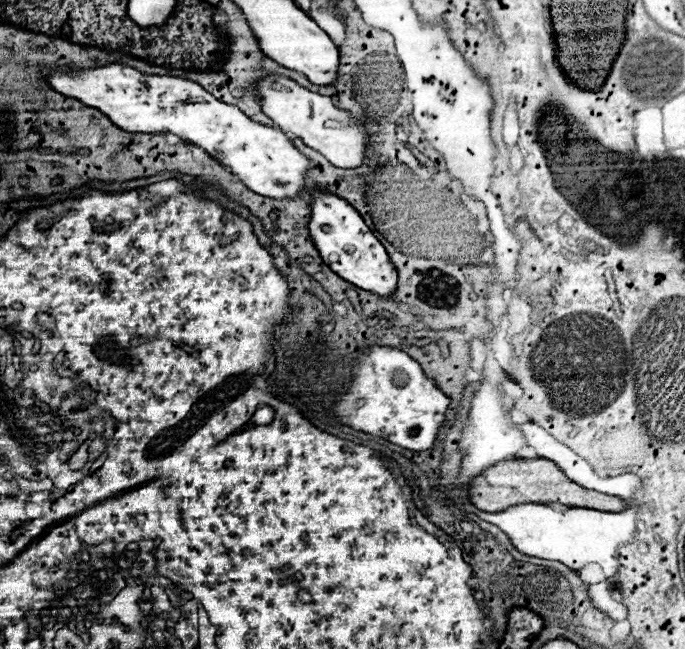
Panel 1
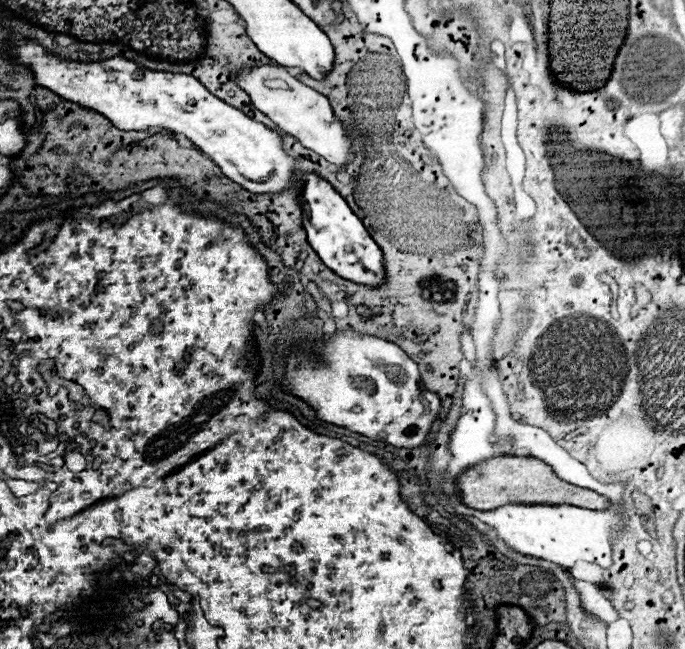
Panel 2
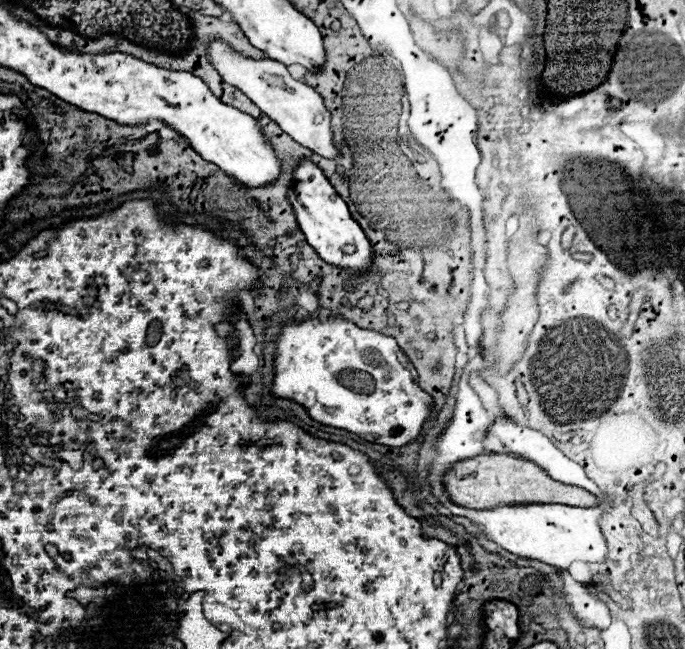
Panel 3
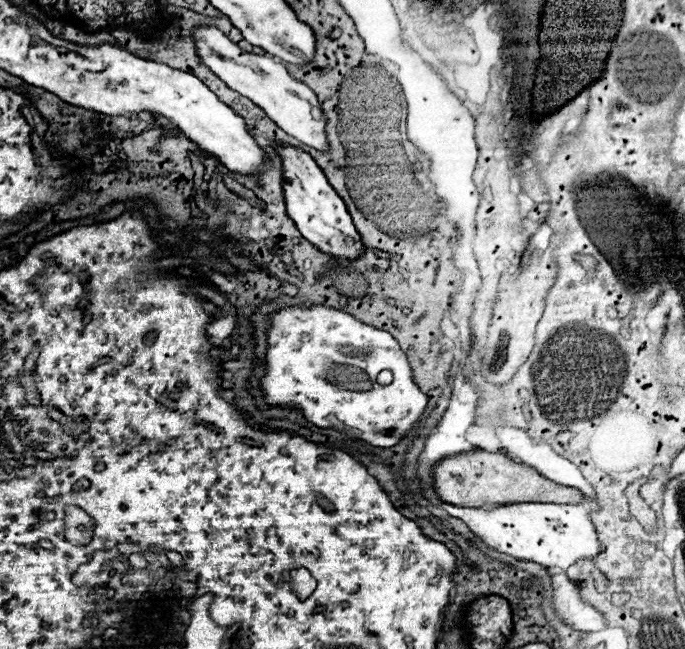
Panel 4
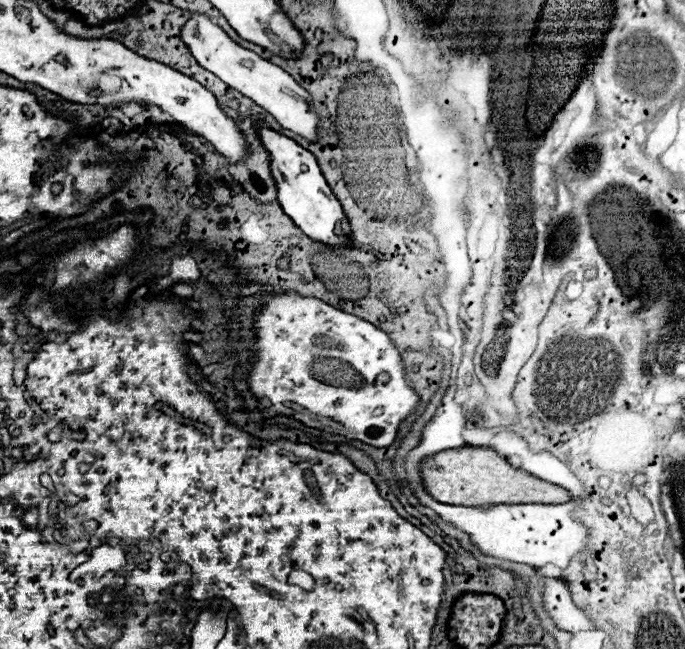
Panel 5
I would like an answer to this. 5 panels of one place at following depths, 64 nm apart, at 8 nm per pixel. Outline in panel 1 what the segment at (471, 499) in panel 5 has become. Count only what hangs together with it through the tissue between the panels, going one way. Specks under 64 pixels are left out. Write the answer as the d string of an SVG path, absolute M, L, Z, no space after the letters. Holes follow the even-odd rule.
M508 460L502 464L496 464L494 468L488 468L482 476L478 476L474 482L470 482L470 498L472 502L486 512L502 512L510 506L526 504L526 502L560 502L580 508L592 508L592 510L604 510L604 512L622 512L628 510L628 502L618 496L600 494L594 490L586 490L580 484L568 480L564 472L550 460Z

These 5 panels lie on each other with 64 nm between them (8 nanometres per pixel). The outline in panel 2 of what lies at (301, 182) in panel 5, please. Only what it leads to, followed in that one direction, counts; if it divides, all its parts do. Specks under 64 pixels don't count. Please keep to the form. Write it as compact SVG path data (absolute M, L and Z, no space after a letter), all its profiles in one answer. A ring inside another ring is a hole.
M316 174L304 176L304 192L302 192L302 210L304 210L304 228L308 234L310 246L318 252L322 262L334 270L338 276L364 284L370 288L380 288L386 282L384 254L380 246L372 240L362 220L350 210L348 202L322 178Z

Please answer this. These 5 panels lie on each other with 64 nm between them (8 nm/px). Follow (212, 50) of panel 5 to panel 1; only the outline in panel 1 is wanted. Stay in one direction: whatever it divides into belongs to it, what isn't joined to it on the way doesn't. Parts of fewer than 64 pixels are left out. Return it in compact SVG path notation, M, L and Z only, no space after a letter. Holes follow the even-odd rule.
M266 76L258 82L260 104L266 116L274 120L284 132L296 134L304 140L306 146L314 148L322 156L326 156L338 168L360 168L364 162L364 154L368 150L368 132L364 124L354 118L350 112L334 106L332 98L320 96L316 92L308 92L298 86L294 80L284 76Z

